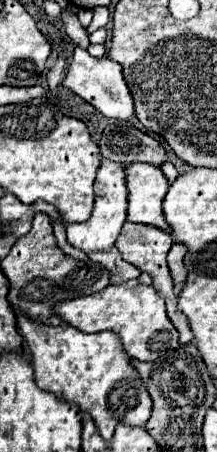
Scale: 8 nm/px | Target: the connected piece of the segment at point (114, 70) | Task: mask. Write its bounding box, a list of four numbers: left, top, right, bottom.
[63,49,135,121]

